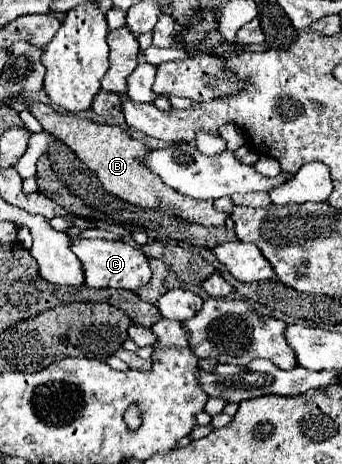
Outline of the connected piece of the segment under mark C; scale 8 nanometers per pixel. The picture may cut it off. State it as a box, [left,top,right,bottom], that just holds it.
[71,240,151,290]

